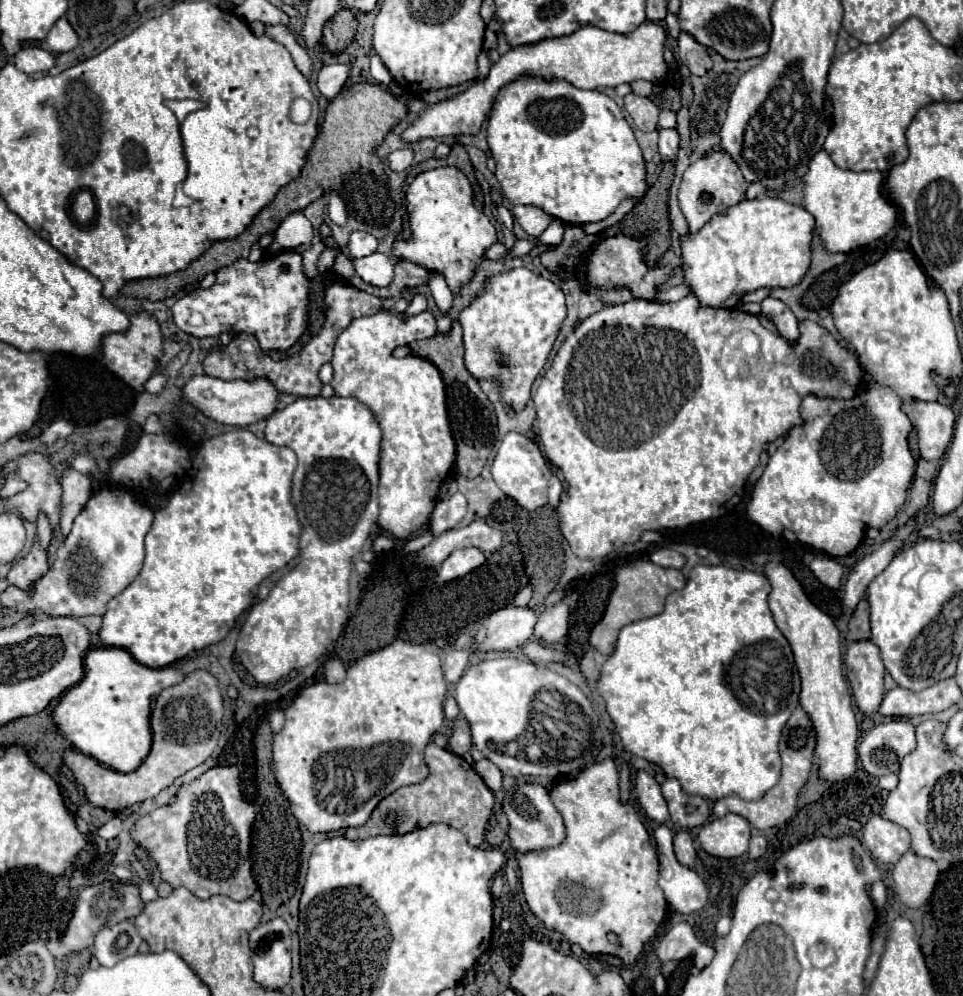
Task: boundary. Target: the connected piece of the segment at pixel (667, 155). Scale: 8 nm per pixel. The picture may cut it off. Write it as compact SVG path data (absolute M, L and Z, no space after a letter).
M659 130L659 154L663 162L677 162L679 136L675 130Z

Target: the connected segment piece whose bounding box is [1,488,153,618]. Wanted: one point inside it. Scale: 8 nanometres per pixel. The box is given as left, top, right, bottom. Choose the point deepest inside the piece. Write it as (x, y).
(104, 552)

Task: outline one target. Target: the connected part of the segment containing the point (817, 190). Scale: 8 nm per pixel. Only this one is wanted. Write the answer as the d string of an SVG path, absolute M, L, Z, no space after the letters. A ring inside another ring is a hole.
M819 150L803 176L803 206L815 216L813 234L819 236L827 252L851 252L859 246L883 238L897 222L899 210L883 190L883 172L851 172L833 164L825 150Z

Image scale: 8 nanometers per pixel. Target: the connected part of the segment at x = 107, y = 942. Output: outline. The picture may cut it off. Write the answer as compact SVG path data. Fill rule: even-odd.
M123 920L123 922L119 922L119 924L105 926L105 928L101 928L101 930L97 932L95 944L93 944L93 956L99 960L101 966L113 966L113 964L117 964L119 960L135 954L137 948L139 948L139 944L141 944L141 938L139 938L133 922L131 922L131 920ZM123 932L129 934L131 942L129 942L127 948L119 950L119 948L115 946L115 942L117 942L117 936L123 934Z

